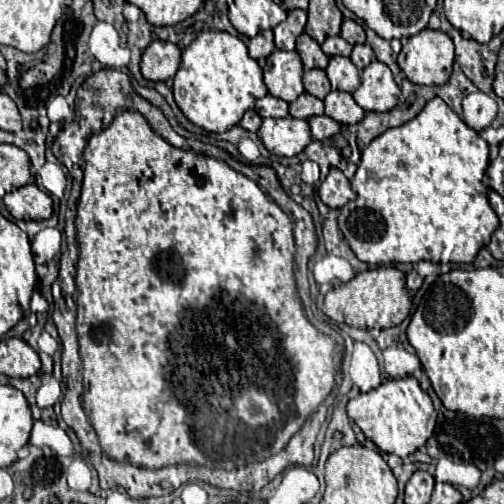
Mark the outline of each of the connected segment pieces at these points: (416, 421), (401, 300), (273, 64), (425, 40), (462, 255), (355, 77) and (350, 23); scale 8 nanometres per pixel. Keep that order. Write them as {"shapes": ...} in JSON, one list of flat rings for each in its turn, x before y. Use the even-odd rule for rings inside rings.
{"shapes":[[[414,376,382,382,378,388,352,398,346,404,346,412,348,418,364,432,364,436,372,440,382,452,396,454,400,458,422,448,436,426,436,410,432,406,432,400,420,388]],[[380,266,356,274,350,282,332,288,324,296,324,314,334,322,344,322,354,328,392,328,398,326,412,308,406,286,406,274,392,266]],[[274,50,266,58,264,84,272,96,294,102,304,92,300,56,296,52]],[[424,28,420,34,408,38,402,46,402,52,398,54,398,66,412,84,426,84,426,86,446,84,452,74,452,64,454,64,452,40,444,32,430,28]],[[432,98,414,120,386,130,364,148,352,178,352,190,358,196,342,206,338,216,338,228,346,244,366,264,412,264,420,260,434,264,474,262,478,250,490,242,492,232,498,228,498,216,490,208,486,186,482,184,488,154,488,142,468,128,444,100]],[[344,56,330,58,326,74,328,74,328,80,332,84,332,90,354,92,360,86,358,68,352,64,350,58,344,58]],[[344,20,344,22,342,22,342,32,340,32,340,36,342,36,346,42,350,42,350,44,362,44,366,42,364,28,362,28,358,22,354,22,354,20]]]}

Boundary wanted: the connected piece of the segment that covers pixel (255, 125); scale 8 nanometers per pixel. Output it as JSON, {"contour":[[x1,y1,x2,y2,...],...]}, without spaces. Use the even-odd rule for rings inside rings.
{"contour":[[248,110,248,112,244,114,244,118,240,120,240,126,246,128,248,132,258,132,260,124,262,124,262,118,260,118,254,110]]}

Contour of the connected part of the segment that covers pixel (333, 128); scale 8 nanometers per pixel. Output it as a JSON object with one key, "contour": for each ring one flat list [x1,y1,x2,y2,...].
{"contour":[[324,114,322,116,312,116,308,120,308,124,310,124,310,130,312,130,312,138,314,140,320,140,320,142,332,138,340,130,340,124,336,120,324,116]]}

